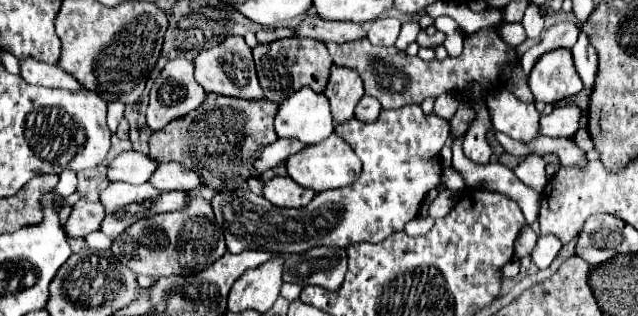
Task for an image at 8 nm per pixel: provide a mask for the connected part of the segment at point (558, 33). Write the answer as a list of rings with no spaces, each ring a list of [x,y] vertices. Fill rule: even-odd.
[[[565,21],[565,23],[557,23],[553,27],[549,27],[543,35],[541,41],[537,45],[533,45],[531,49],[527,49],[523,53],[523,57],[519,59],[523,73],[529,75],[529,71],[533,69],[533,63],[537,63],[537,59],[549,51],[555,49],[571,49],[577,41],[579,35],[579,27],[573,21]]]

